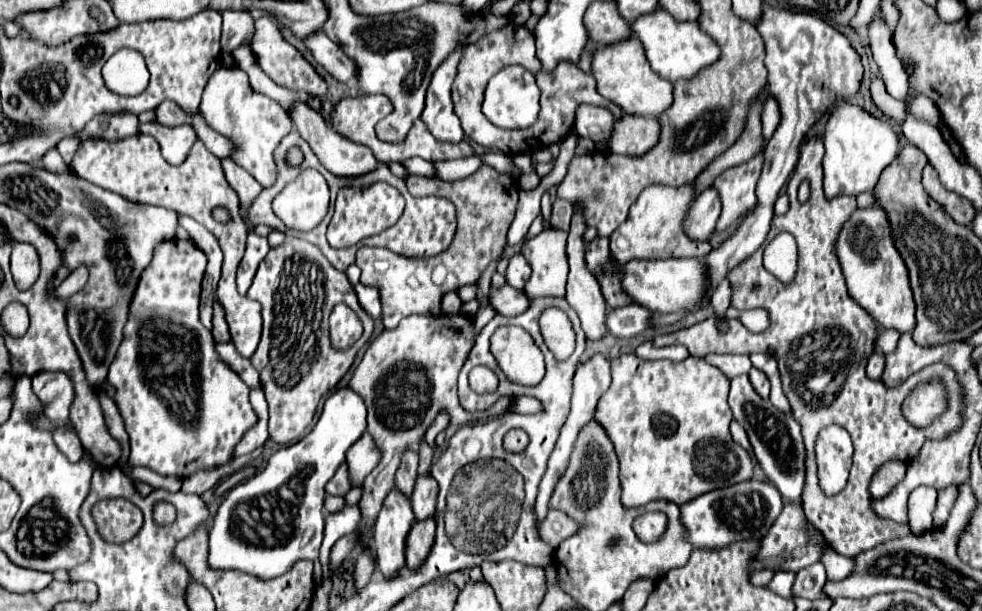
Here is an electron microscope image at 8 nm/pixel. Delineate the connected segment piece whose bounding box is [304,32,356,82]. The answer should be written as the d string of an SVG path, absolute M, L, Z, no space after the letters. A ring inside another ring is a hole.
M318 32L316 36L312 34L304 42L312 50L316 62L322 64L324 70L330 72L336 80L348 82L348 80L356 78L356 64L352 60L348 60L348 56L342 52L342 48L338 44L334 44L324 32Z

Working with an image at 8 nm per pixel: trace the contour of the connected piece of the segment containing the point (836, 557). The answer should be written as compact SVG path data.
M828 548L824 552L822 558L826 572L828 572L828 580L844 580L846 576L850 576L850 572L854 572L854 560L852 558L844 558L838 552L834 552L832 548Z

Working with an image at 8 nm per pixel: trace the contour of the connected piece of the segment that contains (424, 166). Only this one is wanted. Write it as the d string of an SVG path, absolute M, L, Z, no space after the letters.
M410 158L404 162L408 174L418 174L418 176L436 176L436 170L434 170L434 164L432 162L426 162L422 158Z

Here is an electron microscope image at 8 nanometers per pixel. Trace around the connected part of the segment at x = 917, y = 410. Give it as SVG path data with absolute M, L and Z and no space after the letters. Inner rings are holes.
M934 378L930 382L918 384L910 392L910 396L902 404L902 414L910 424L918 428L926 428L930 426L932 420L944 414L946 408L948 408L946 388L938 378Z

